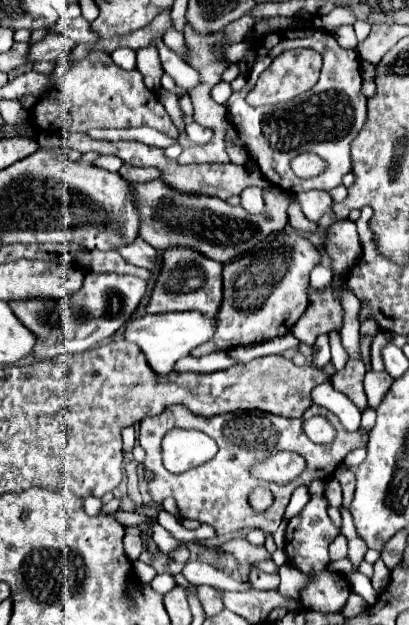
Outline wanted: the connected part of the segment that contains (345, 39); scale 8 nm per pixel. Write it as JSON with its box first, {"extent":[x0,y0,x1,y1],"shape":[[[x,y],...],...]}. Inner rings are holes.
{"extent":[334,26,358,48],"shape":[[[340,26],[340,28],[336,28],[336,32],[334,32],[334,38],[338,40],[338,44],[340,46],[344,46],[344,48],[356,48],[356,44],[358,44],[358,40],[356,40],[356,34],[354,34],[354,28],[352,26]]]}

